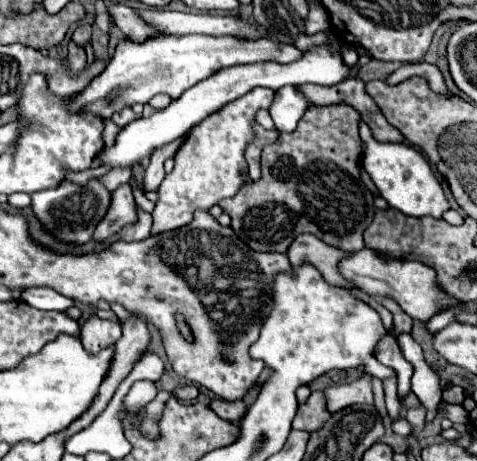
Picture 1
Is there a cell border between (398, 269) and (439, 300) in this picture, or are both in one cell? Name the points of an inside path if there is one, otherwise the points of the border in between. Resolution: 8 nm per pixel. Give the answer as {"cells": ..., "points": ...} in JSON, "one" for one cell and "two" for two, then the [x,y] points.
{"cells":"one","points":[[415,292]]}

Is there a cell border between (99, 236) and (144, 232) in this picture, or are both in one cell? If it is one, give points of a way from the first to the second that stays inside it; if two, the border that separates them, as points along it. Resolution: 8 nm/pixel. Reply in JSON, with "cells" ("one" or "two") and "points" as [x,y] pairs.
{"cells":"two","points":[[119,233],[122,231],[122,228],[125,228],[128,224],[135,224],[138,221],[137,207]]}

